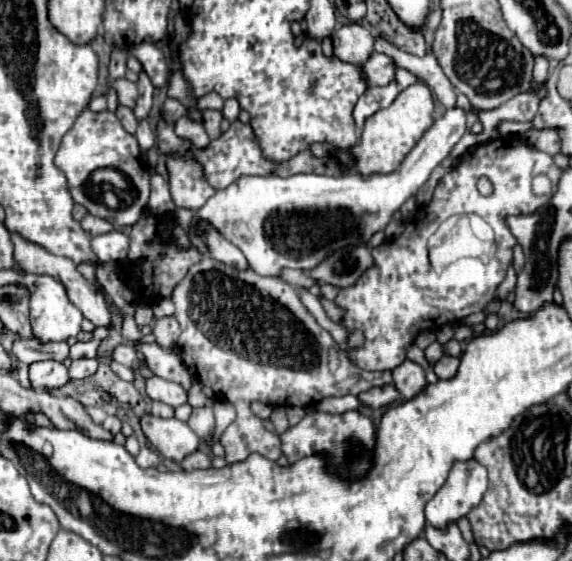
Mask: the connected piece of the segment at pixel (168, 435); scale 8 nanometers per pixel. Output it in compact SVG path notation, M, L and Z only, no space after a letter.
M144 415L140 419L140 425L150 445L166 459L180 463L186 455L194 453L200 447L200 439L196 437L196 433L188 427L188 423L176 417L160 419L154 415Z

